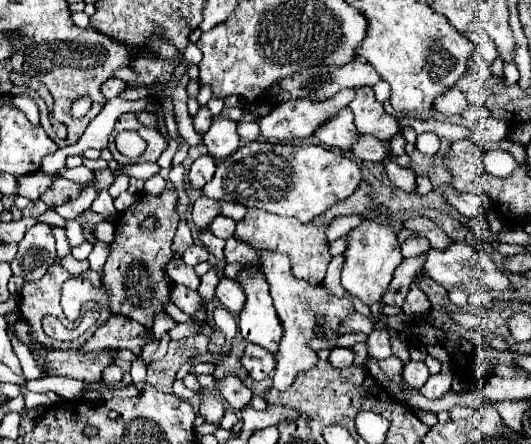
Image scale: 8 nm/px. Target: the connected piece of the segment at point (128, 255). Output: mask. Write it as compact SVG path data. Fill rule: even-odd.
M166 188L162 194L138 194L136 202L124 210L116 220L116 236L110 244L110 256L104 266L104 286L92 288L88 280L66 280L62 286L62 308L70 320L78 318L80 308L86 302L96 302L108 306L114 314L124 314L134 318L138 324L152 330L154 314L166 312L164 302L172 302L172 286L174 280L166 274L166 264L172 260L172 238L178 228L178 214L174 210L176 192ZM148 216L158 218L158 228L154 232L140 230L140 222Z

